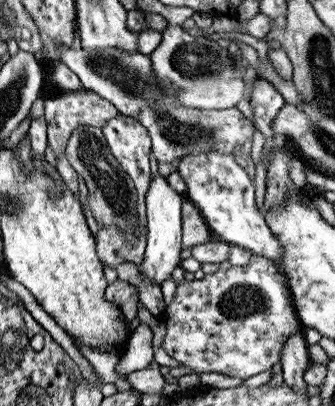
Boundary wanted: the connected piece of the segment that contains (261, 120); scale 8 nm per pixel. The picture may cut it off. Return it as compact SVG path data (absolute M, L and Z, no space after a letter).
M260 78L260 82L256 82L254 90L252 90L252 98L250 98L250 108L252 108L252 116L254 116L254 124L258 128L258 132L264 136L266 140L266 148L272 146L274 140L274 128L272 122L276 120L276 114L280 112L280 108L286 106L284 98L274 90L274 86L270 82L266 82L264 78Z

